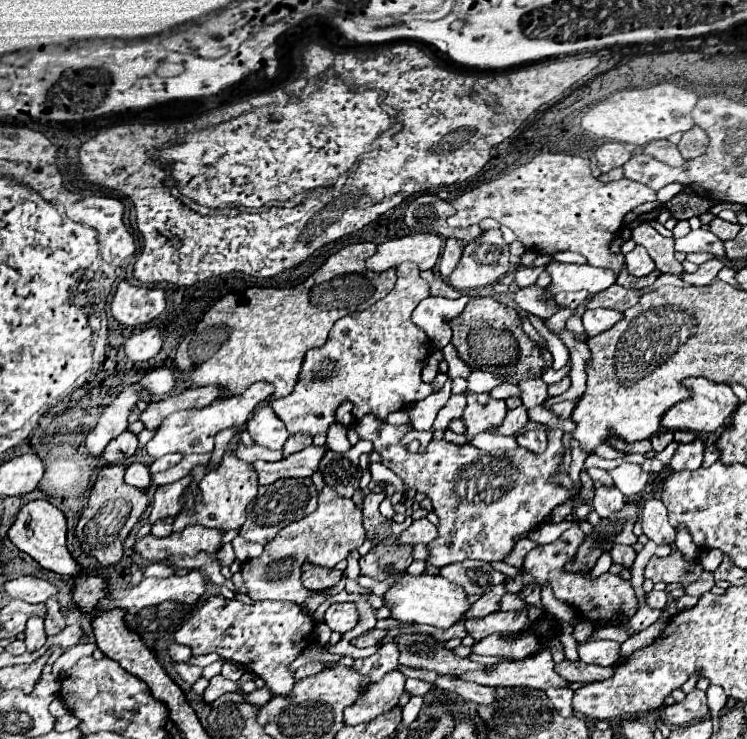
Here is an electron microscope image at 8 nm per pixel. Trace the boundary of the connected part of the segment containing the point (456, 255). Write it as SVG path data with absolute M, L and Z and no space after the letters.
M448 239L446 245L444 245L444 251L442 251L442 257L440 257L440 275L446 279L454 269L456 265L460 263L460 257L462 257L462 243L456 241L456 239Z

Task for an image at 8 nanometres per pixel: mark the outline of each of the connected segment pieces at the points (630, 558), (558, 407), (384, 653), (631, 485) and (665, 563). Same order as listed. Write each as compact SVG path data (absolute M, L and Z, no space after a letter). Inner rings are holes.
M614 545L614 551L610 551L612 563L622 565L624 569L630 569L634 565L636 559L636 551L632 547L624 547L624 545Z
M574 399L574 401L560 401L560 403L552 405L550 409L552 409L552 411L554 411L558 417L562 417L562 419L568 419L568 417L572 415L572 411L574 411L576 403L578 403L578 399Z
M388 641L384 643L376 655L366 657L366 659L356 659L354 669L358 669L358 673L366 673L372 681L380 681L390 669L398 667L398 645L396 641Z
M622 463L620 467L608 471L610 477L614 479L614 485L626 495L626 497L634 497L636 493L640 493L646 483L648 483L648 473L644 473L640 469L640 465L634 463Z
M676 551L668 557L652 557L646 565L644 577L654 583L682 583L684 587L702 575L702 565L698 561L684 561Z

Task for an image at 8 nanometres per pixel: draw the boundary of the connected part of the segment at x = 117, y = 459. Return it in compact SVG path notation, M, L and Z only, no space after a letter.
M126 431L124 435L118 435L104 451L104 461L106 463L122 463L128 457L132 457L138 449L138 437L130 431Z

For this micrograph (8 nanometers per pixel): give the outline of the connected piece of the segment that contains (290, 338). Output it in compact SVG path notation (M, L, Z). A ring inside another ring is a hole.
M374 243L346 245L338 253L330 255L328 261L312 277L308 277L304 283L296 287L284 287L284 289L250 287L242 295L236 295L236 293L224 295L220 301L216 301L210 307L210 311L202 317L198 327L184 337L184 341L176 351L176 359L174 359L176 367L180 371L194 369L190 371L194 385L222 385L222 389L226 389L226 393L230 395L246 391L256 381L268 381L270 385L274 385L276 389L274 397L290 395L298 381L306 351L314 347L322 347L326 343L326 337L332 325L336 323L336 319L352 311L368 309L370 305L384 299L392 291L394 285L384 285L384 279L380 279L380 275L366 271L364 261L374 253L376 253ZM240 297L246 297L248 305L242 305Z

